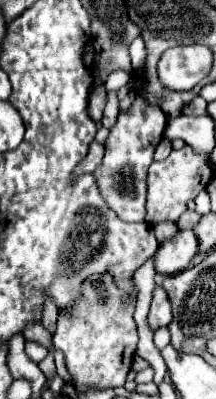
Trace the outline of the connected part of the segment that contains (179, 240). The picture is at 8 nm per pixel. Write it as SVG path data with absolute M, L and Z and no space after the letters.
M178 231L172 239L158 245L154 253L156 273L174 275L178 271L184 271L196 257L196 249L196 235L192 231Z

